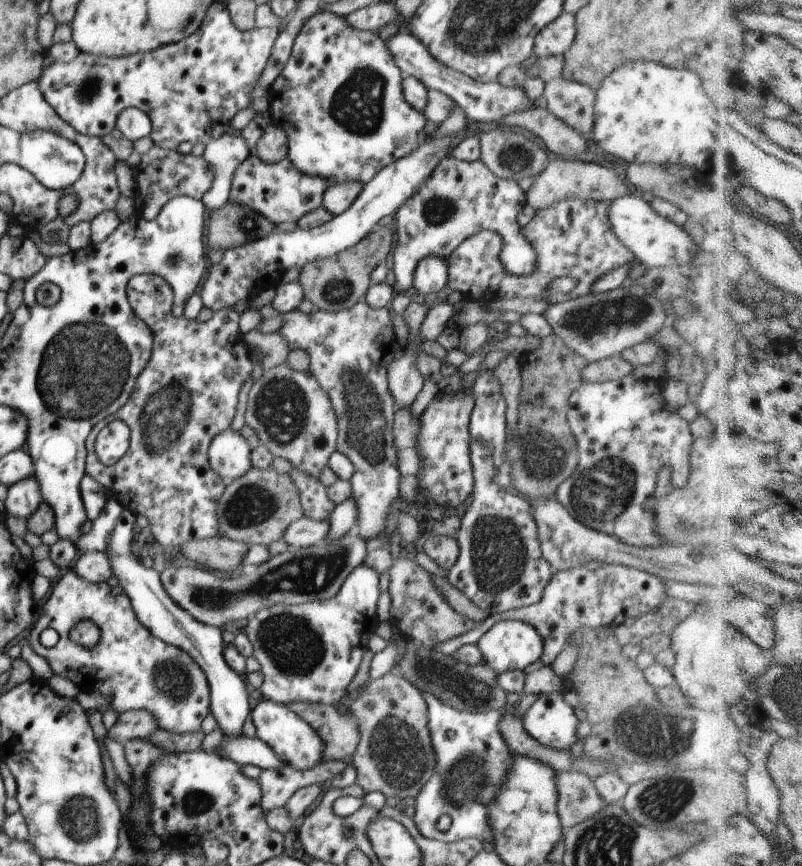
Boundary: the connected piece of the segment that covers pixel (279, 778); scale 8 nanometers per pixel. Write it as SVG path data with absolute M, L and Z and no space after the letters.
M326 759L307 771L297 771L288 765L263 769L257 779L262 789L261 805L264 812L284 807L298 789L334 778L345 767L345 761Z

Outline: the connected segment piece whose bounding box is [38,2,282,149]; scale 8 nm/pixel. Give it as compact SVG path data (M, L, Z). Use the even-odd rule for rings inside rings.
M214 2L208 7L205 17L203 18L200 28L191 34L188 38L182 39L176 44L168 44L168 46L159 46L156 50L152 52L145 52L142 54L133 54L127 57L107 57L104 55L94 56L88 53L78 53L78 56L69 63L52 63L44 73L39 77L39 89L43 92L45 99L48 101L48 104L51 104L57 115L62 118L62 120L67 121L68 124L71 124L79 133L83 135L90 135L93 137L101 138L106 136L106 134L111 134L112 130L115 128L116 119L118 115L130 107L141 110L147 114L147 117L151 120L151 138L155 142L156 147L165 148L165 149L176 149L180 142L187 141L196 144L196 142L203 142L205 146L214 139L217 139L219 136L222 136L224 133L231 131L230 120L231 118L239 111L252 106L251 100L251 90L255 87L264 66L270 58L270 53L272 52L273 44L278 38L279 32L282 27L264 27L263 29L250 29L242 32L239 28L236 28L236 25L231 21L231 16L229 10L226 6ZM224 94L228 94L228 110L222 112L222 100L224 100Z

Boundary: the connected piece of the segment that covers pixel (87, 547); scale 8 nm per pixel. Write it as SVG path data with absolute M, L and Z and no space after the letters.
M116 498L108 499L105 509L93 522L92 530L88 534L82 534L78 539L76 544L78 554L94 551L104 553L108 548L116 521L120 518L123 510L123 506Z

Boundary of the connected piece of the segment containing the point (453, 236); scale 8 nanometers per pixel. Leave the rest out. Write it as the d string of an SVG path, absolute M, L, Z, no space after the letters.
M443 158L424 184L394 214L398 236L392 254L394 294L408 295L413 290L414 271L420 259L434 255L448 260L460 243L481 230L497 232L506 244L516 244L522 256L520 250L528 250L528 244L520 230L517 212L526 202L525 192L515 180L498 178L482 161Z

